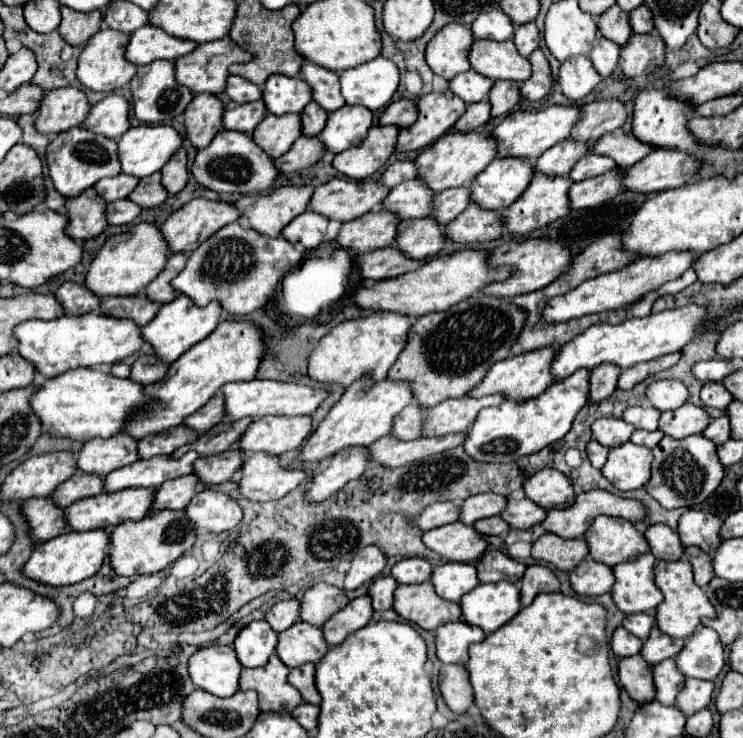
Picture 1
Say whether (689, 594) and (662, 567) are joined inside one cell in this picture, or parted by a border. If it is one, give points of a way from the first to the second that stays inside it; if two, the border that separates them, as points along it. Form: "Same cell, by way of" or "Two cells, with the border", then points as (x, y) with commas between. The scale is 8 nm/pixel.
Same cell, by way of (682, 591), (667, 576)

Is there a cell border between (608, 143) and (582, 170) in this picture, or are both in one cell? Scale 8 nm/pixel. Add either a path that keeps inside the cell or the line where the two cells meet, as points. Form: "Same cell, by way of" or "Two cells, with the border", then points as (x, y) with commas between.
Two cells, with the border (588, 154), (600, 154), (602, 157), (612, 158), (617, 163), (617, 166)

